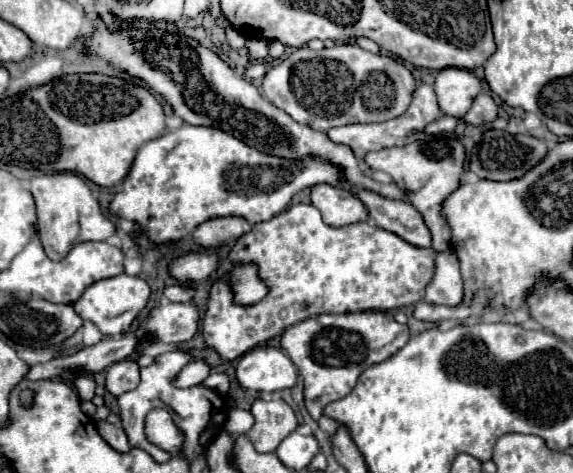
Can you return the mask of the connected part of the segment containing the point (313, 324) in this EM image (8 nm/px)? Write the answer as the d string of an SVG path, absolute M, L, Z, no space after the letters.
M321 313L285 329L281 347L299 367L305 383L305 407L313 419L321 417L327 403L343 399L355 387L357 377L369 365L381 363L409 341L407 325L399 325L391 313Z

